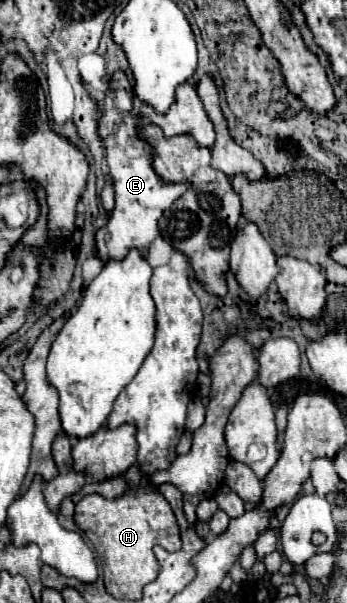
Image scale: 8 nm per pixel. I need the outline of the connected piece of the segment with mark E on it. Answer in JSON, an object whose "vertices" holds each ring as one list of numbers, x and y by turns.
{"vertices":[[115,71,109,81,109,93,97,95,95,89,83,81,83,87,91,95,91,99,99,107,99,137,105,145,105,161,109,167,109,175,113,179,115,187,115,209,111,211,111,217,107,225,97,231,95,241,97,241,97,255,103,263,107,261,121,261,127,257,129,249,139,249,143,255,147,255,149,243,159,235,157,221,163,215,165,209,171,207,175,199,179,199,187,191,187,183,165,183,161,181,153,167,151,167,151,147,139,139,139,117,131,117,131,83,125,77,123,71]]}

